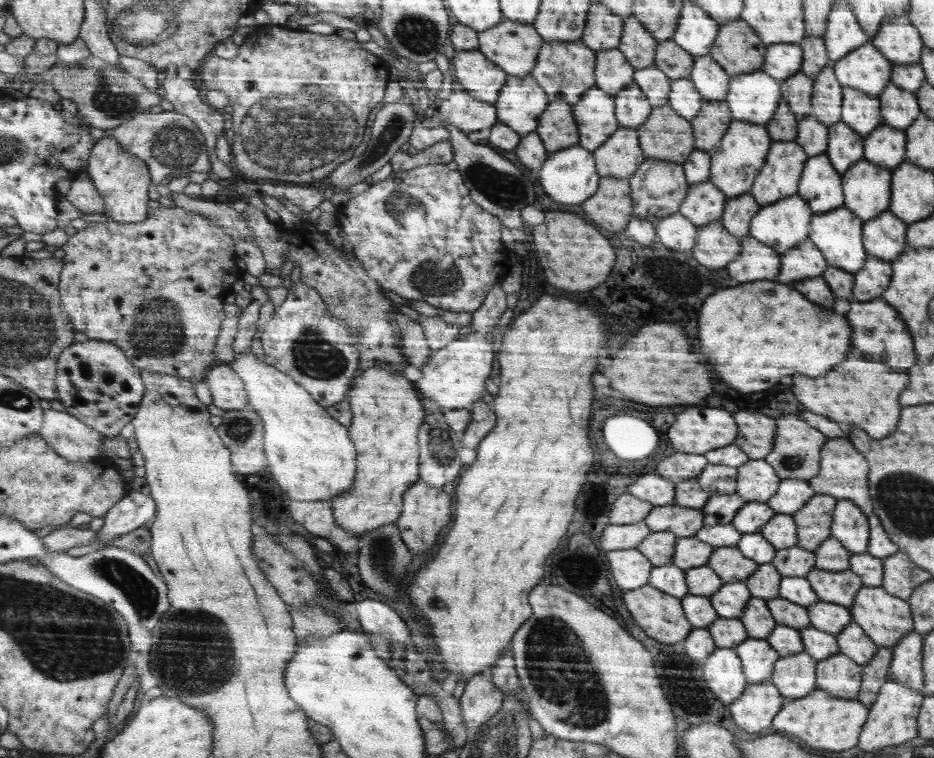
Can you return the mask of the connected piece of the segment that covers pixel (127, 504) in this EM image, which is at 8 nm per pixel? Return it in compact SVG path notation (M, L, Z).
M130 491L106 516L106 523L100 530L98 541L70 548L68 552L80 558L98 552L110 544L144 525L149 525L158 516L158 504L151 494Z

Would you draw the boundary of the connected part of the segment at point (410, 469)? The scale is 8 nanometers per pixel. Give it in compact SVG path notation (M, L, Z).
M379 365L370 366L369 369L364 370L364 372L358 376L358 382L354 382L354 390L350 390L350 398L345 398L348 399L350 403L350 410L353 416L353 420L348 424L349 435L354 442L358 442L358 470L355 475L358 476L358 478L354 479L354 490L348 490L346 494L334 498L334 502L332 502L331 506L334 520L338 522L338 526L344 528L346 532L354 534L356 537L364 536L366 532L372 532L372 530L376 530L376 528L380 528L380 526L395 523L398 517L401 516L401 513L404 512L404 496L406 492L409 492L410 488L420 480L420 468L418 468L418 438L420 438L420 434L418 434L418 428L422 428L422 424L425 424L425 422L422 422L422 420L424 420L422 404L420 404L420 400L416 398L416 392L414 392L410 380L408 380L403 373L398 374L398 372L390 370L388 366L384 366L384 368L378 368L378 366Z

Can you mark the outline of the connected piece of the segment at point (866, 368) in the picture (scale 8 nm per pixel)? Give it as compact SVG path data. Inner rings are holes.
M850 354L838 370L824 374L822 378L808 378L804 374L792 376L792 388L798 402L802 402L810 412L826 416L834 422L848 422L866 430L872 438L884 438L892 434L900 420L898 396L908 386L908 376L904 372L892 372L884 362L866 360Z

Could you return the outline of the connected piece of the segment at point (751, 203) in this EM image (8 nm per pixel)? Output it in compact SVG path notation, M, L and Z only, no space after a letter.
M750 193L741 197L728 199L725 215L720 218L724 229L739 240L749 236L752 218L761 210Z

